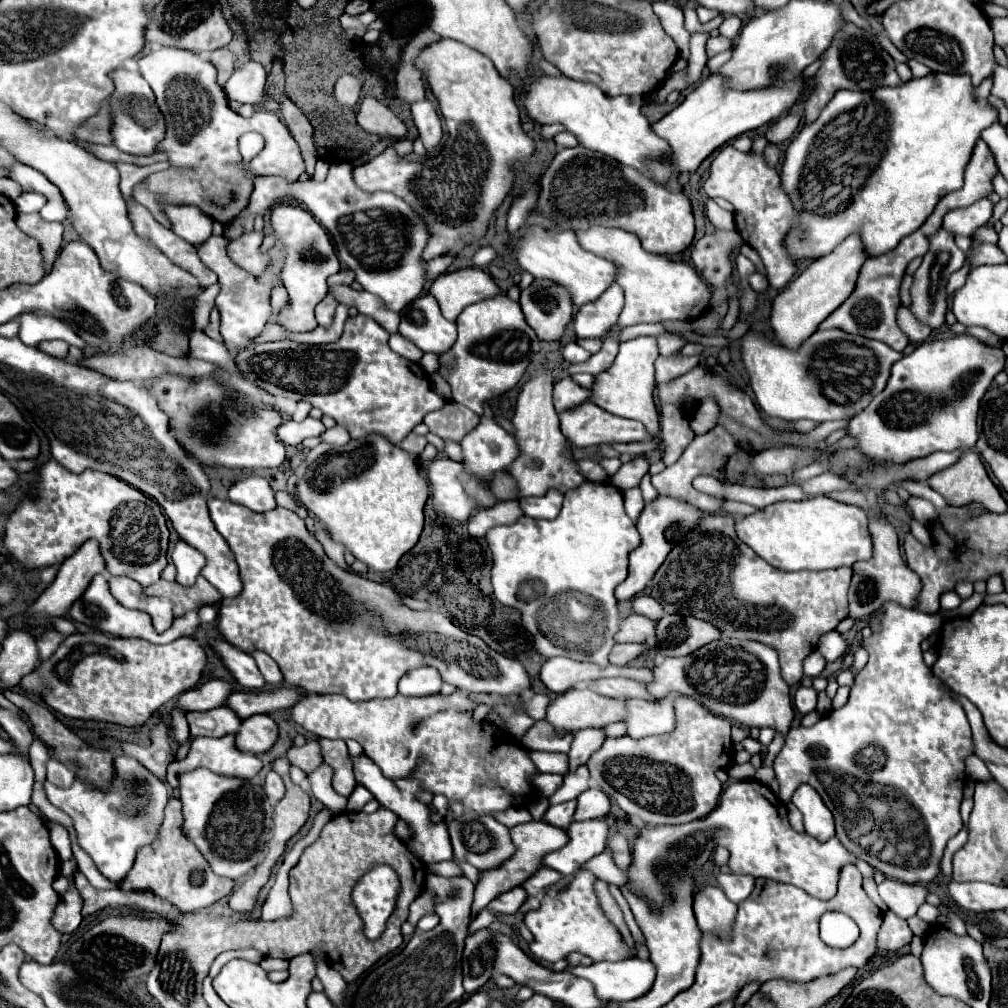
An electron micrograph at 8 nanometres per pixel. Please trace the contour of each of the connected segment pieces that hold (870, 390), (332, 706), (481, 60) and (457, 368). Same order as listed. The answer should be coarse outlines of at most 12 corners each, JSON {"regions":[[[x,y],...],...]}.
{"regions":[[[842,330],[742,338],[768,416],[856,416],[902,352]],[[308,694],[291,709],[320,738],[356,740],[390,778],[410,776],[414,726],[472,712],[450,696]],[[442,38],[414,66],[450,140],[354,168],[432,232],[424,260],[486,232],[534,142],[488,56]],[[504,294],[458,316],[438,354],[452,400],[482,402],[520,382],[540,340]]]}

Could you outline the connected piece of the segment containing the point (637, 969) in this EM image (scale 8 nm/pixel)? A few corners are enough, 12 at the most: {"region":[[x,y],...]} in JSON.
{"region":[[640,958],[566,966],[602,1002],[634,1000],[654,982]]}

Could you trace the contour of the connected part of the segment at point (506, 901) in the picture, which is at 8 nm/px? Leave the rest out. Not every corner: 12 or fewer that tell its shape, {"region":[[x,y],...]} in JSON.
{"region":[[512,888],[496,896],[488,910],[492,914],[514,914],[526,892]]}

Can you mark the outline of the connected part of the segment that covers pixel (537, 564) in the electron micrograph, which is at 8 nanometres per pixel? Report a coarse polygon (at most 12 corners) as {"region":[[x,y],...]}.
{"region":[[610,482],[486,532],[538,654],[608,666],[638,530]]}

